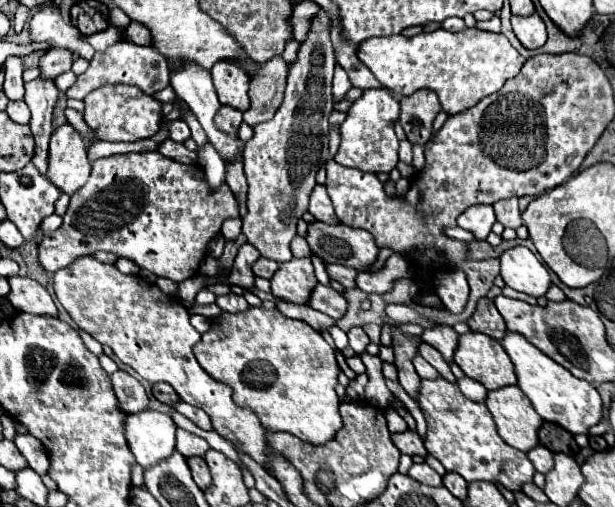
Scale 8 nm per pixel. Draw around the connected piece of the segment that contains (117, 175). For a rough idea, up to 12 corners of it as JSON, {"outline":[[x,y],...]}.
{"outline":[[158,151],[91,164],[38,245],[56,273],[108,251],[182,283],[224,219],[226,183]]}

